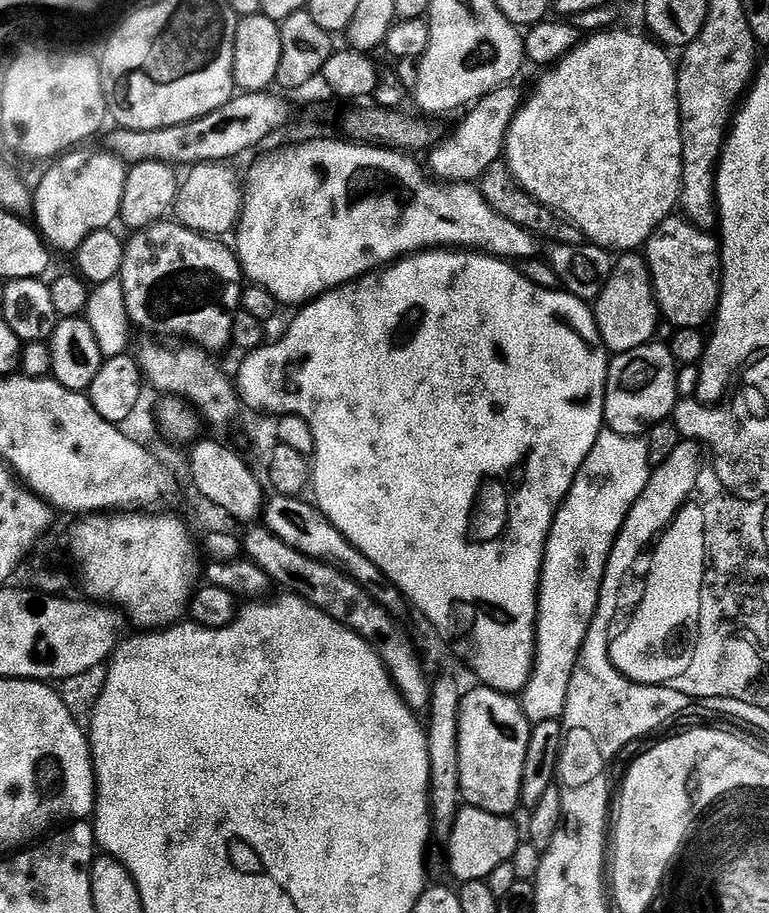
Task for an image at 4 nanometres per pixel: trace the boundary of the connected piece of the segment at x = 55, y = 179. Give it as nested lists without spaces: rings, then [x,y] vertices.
[[[84,150],[69,151],[49,163],[40,185],[34,188],[35,227],[49,249],[56,252],[75,253],[76,248],[90,238],[90,234],[103,228],[112,228],[120,215],[122,194],[128,177],[124,161],[107,150],[80,151]]]

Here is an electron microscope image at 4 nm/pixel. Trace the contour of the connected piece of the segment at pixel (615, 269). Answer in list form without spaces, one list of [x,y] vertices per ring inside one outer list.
[[[624,254],[612,265],[612,273],[602,290],[602,294],[594,302],[596,313],[596,325],[600,331],[600,337],[609,353],[615,354],[634,350],[643,344],[653,343],[656,327],[662,324],[660,307],[656,301],[656,291],[652,285],[652,272],[648,269],[648,261],[640,254]]]

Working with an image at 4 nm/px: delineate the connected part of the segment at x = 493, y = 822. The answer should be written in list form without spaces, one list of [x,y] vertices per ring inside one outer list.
[[[461,807],[456,821],[452,827],[452,833],[446,838],[448,844],[448,868],[452,876],[460,884],[469,884],[475,880],[487,881],[498,866],[509,863],[512,855],[522,843],[522,832],[512,825],[513,821],[506,816],[495,816],[486,810]]]

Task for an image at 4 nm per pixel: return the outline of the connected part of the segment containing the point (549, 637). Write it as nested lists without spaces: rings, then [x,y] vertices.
[[[601,430],[590,454],[586,454],[586,462],[582,462],[566,498],[560,503],[548,531],[548,541],[544,547],[544,565],[540,571],[540,594],[536,598],[536,658],[532,666],[532,676],[518,696],[520,709],[533,726],[563,717],[566,694],[570,690],[570,678],[574,674],[578,654],[582,650],[598,606],[608,556],[622,530],[628,511],[634,502],[638,502],[642,490],[646,490],[653,471],[652,463],[648,461],[647,439]]]

